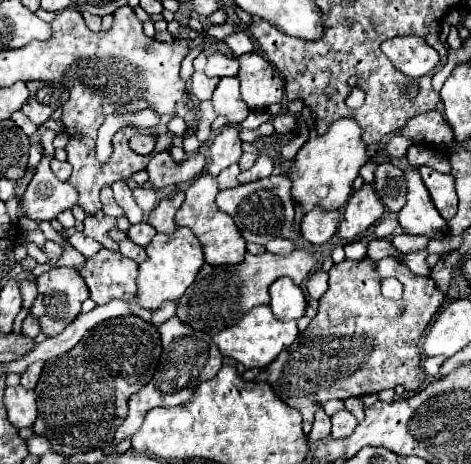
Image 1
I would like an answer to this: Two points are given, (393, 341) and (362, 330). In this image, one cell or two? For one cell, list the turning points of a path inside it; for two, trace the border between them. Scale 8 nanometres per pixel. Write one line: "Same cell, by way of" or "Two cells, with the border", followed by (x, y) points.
Same cell, by way of (379, 320)

